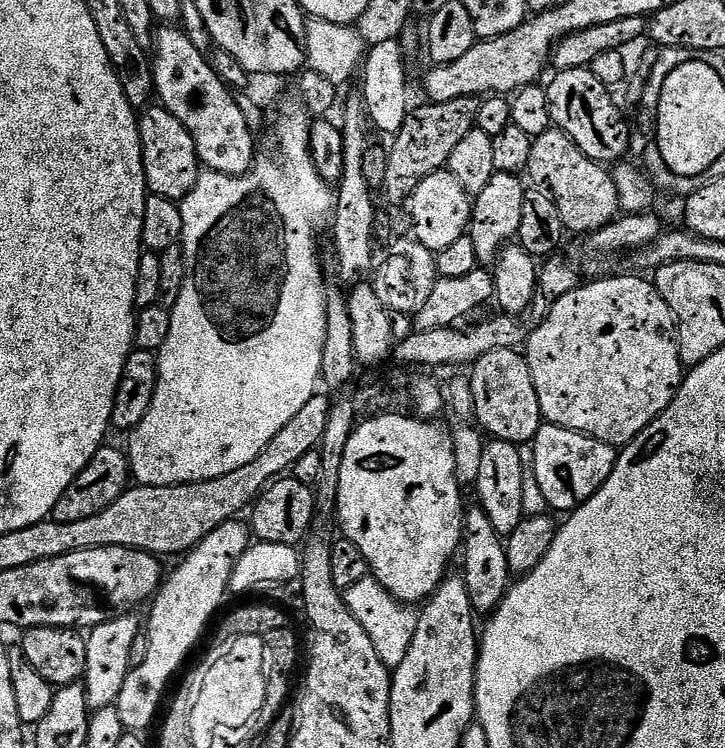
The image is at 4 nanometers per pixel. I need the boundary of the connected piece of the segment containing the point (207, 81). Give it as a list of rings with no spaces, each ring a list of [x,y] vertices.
[[[164,26],[154,37],[152,76],[156,79],[155,95],[159,103],[194,138],[196,153],[201,165],[209,172],[241,176],[256,163],[257,138],[242,116],[234,92],[220,81],[220,76],[208,65],[209,57],[194,50],[194,42],[176,26]]]

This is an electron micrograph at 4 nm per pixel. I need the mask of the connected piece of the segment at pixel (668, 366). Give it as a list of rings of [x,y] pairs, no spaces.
[[[608,274],[603,278],[597,278],[591,282],[585,282],[579,288],[570,290],[570,294],[562,294],[562,298],[551,301],[548,313],[544,321],[536,329],[529,331],[526,336],[526,359],[528,369],[534,382],[534,390],[538,394],[538,406],[540,415],[547,423],[556,424],[559,428],[569,428],[575,432],[581,432],[587,436],[593,436],[595,440],[601,440],[613,446],[629,444],[650,422],[654,422],[670,406],[670,402],[676,397],[680,389],[682,379],[682,365],[680,362],[680,346],[674,335],[674,317],[670,306],[662,298],[662,294],[656,288],[651,279],[643,280],[640,276],[616,276]]]

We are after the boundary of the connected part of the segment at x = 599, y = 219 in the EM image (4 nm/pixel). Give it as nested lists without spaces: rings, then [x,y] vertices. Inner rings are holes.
[[[555,126],[549,128],[546,134],[533,139],[526,176],[529,181],[533,180],[531,183],[537,189],[546,192],[553,200],[554,205],[558,208],[558,213],[561,215],[564,227],[569,233],[591,234],[596,232],[600,228],[605,228],[611,220],[617,219],[620,212],[618,190],[612,181],[611,171],[603,163],[594,161],[586,154],[582,154],[578,145],[565,132],[560,131]]]

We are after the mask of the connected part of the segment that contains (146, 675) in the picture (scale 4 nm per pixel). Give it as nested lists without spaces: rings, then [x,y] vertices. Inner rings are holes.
[[[233,518],[231,520],[227,520],[226,523],[223,523],[222,526],[216,527],[214,530],[210,532],[200,542],[198,545],[193,547],[189,553],[187,553],[180,561],[180,566],[172,573],[169,573],[169,576],[165,579],[165,582],[163,585],[161,585],[161,588],[156,593],[156,595],[153,597],[153,600],[151,601],[149,610],[150,610],[150,616],[148,618],[148,624],[146,620],[146,640],[148,636],[148,644],[146,646],[146,656],[143,658],[140,666],[135,665],[130,671],[126,678],[126,680],[123,683],[122,691],[119,695],[119,698],[116,699],[115,706],[117,708],[117,712],[119,712],[120,720],[122,720],[122,724],[124,728],[127,731],[130,732],[143,732],[142,730],[146,729],[154,720],[154,716],[158,712],[158,708],[160,706],[160,702],[162,700],[162,696],[172,678],[172,676],[179,670],[180,666],[183,664],[184,660],[187,658],[190,650],[193,648],[194,644],[199,640],[202,632],[205,630],[208,622],[211,620],[212,616],[217,612],[218,608],[221,606],[225,596],[228,596],[229,593],[229,587],[230,587],[230,580],[231,576],[233,574],[233,571],[235,570],[235,566],[237,562],[239,562],[240,558],[244,553],[247,551],[248,547],[252,544],[252,534],[249,530],[249,527],[244,523],[240,523],[239,519]]]

